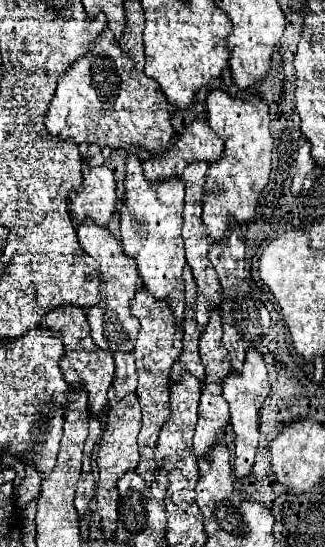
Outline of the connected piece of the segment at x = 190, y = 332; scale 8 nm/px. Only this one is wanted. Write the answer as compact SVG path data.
M185 266L185 286L187 286L187 294L185 294L187 304L185 304L185 320L183 320L185 336L183 336L183 352L171 368L171 380L173 382L177 382L185 370L191 372L199 380L205 378L205 368L201 364L199 346L197 346L201 330L197 328L197 322L195 322L195 282L191 278L189 266Z

